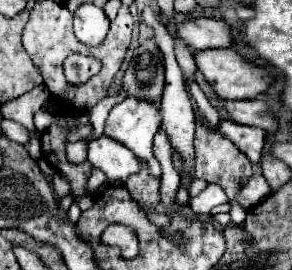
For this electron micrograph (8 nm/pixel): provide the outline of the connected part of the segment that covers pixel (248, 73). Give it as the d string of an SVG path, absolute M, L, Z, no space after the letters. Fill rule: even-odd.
M204 49L194 53L198 69L204 73L208 83L216 89L216 93L226 101L244 101L244 99L256 99L262 93L268 91L268 87L274 83L274 75L256 63L244 59L234 49Z

